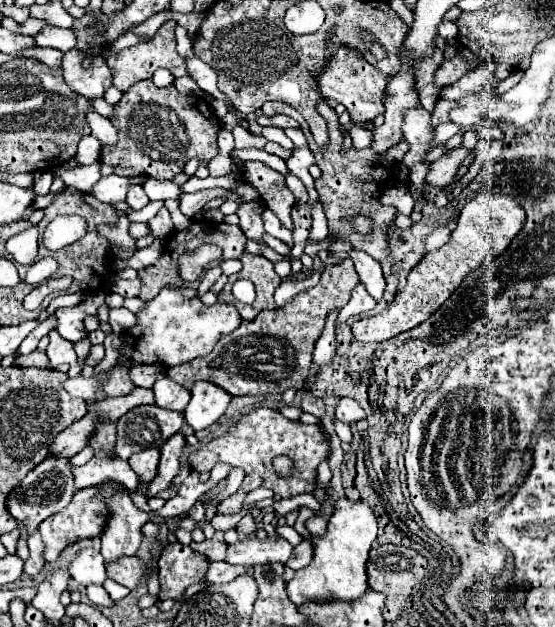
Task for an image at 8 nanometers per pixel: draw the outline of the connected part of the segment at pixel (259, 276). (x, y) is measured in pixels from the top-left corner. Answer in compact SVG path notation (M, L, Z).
M244 253L241 258L242 270L228 277L228 282L222 290L231 290L233 283L244 278L255 284L257 298L253 304L241 304L233 302L244 320L255 320L255 316L261 310L277 310L277 304L273 300L273 292L280 285L280 278L274 270L274 264L261 255Z

